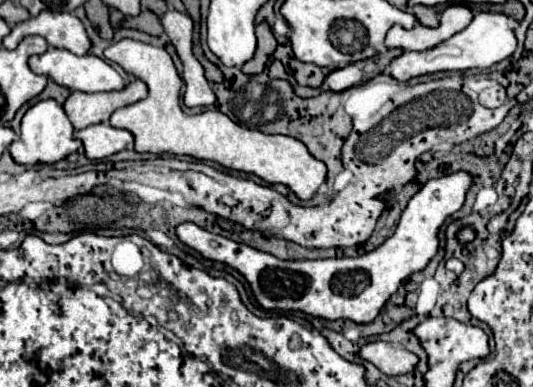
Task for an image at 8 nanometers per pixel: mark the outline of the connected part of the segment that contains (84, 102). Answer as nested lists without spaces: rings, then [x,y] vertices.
[[[133,79],[121,91],[107,93],[83,93],[73,91],[65,101],[65,113],[75,129],[85,129],[93,123],[109,123],[115,109],[127,107],[147,97],[147,85],[141,79]]]

